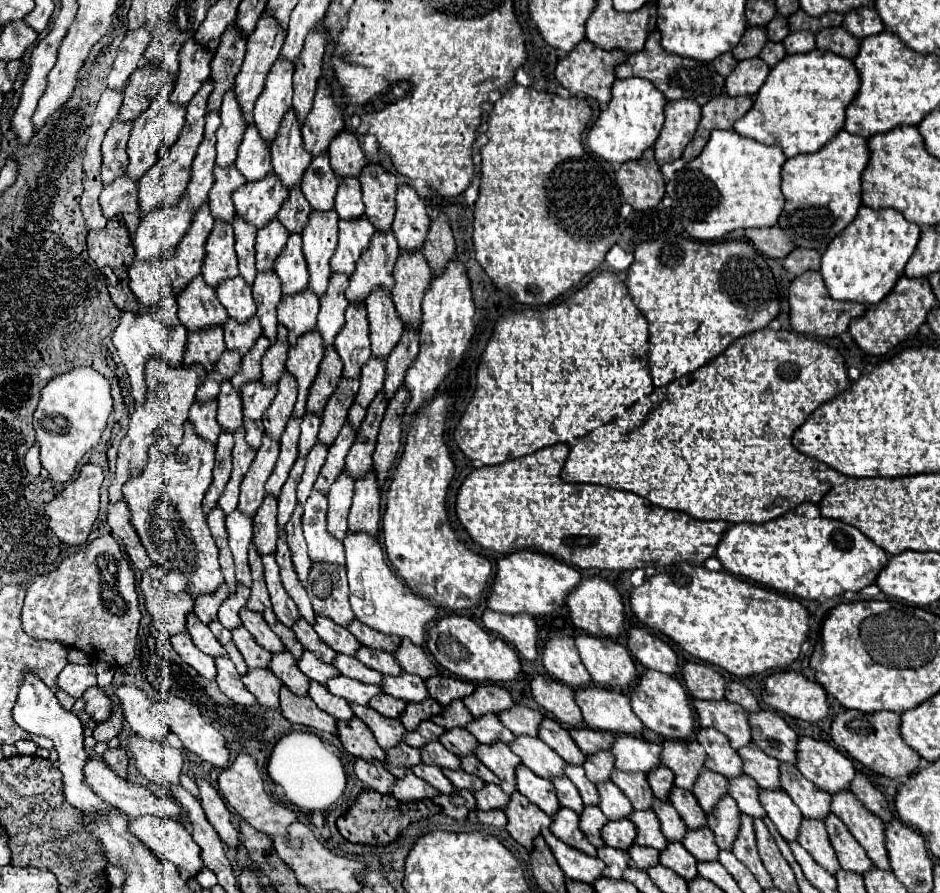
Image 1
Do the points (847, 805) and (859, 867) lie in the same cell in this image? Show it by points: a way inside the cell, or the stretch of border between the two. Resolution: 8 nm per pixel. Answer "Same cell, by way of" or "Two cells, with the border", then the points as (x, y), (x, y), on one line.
Two cells, with the border (832, 813), (847, 826), (855, 840), (865, 849), (874, 867)

